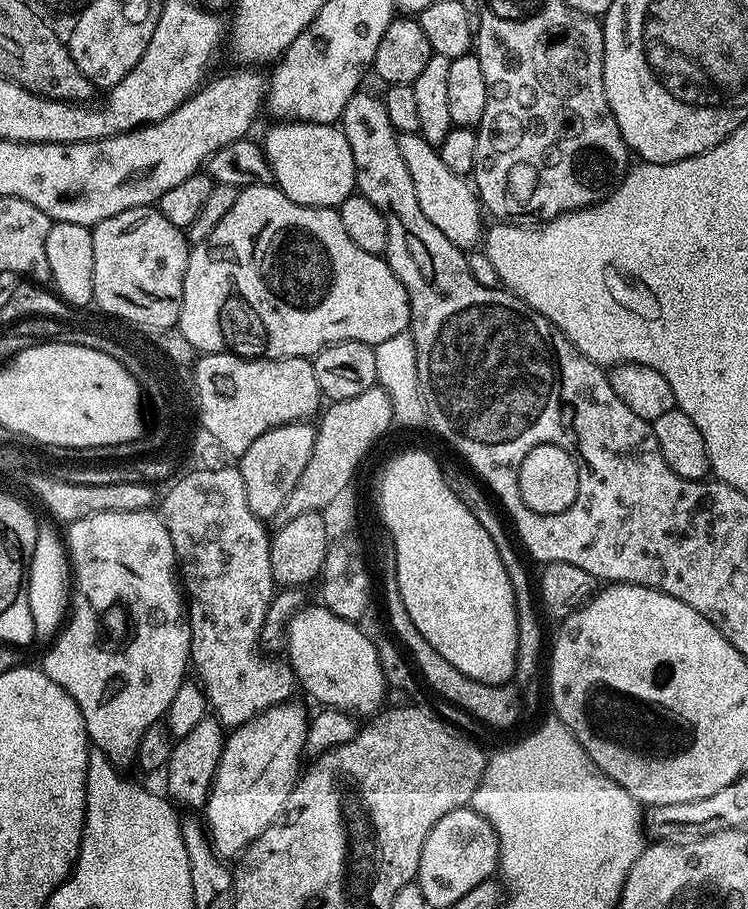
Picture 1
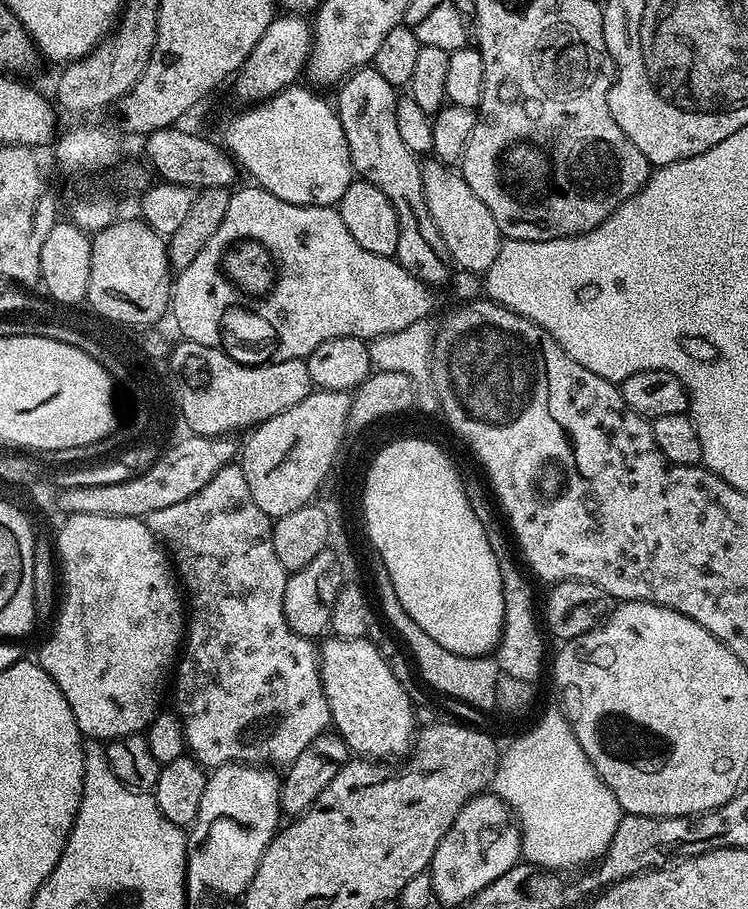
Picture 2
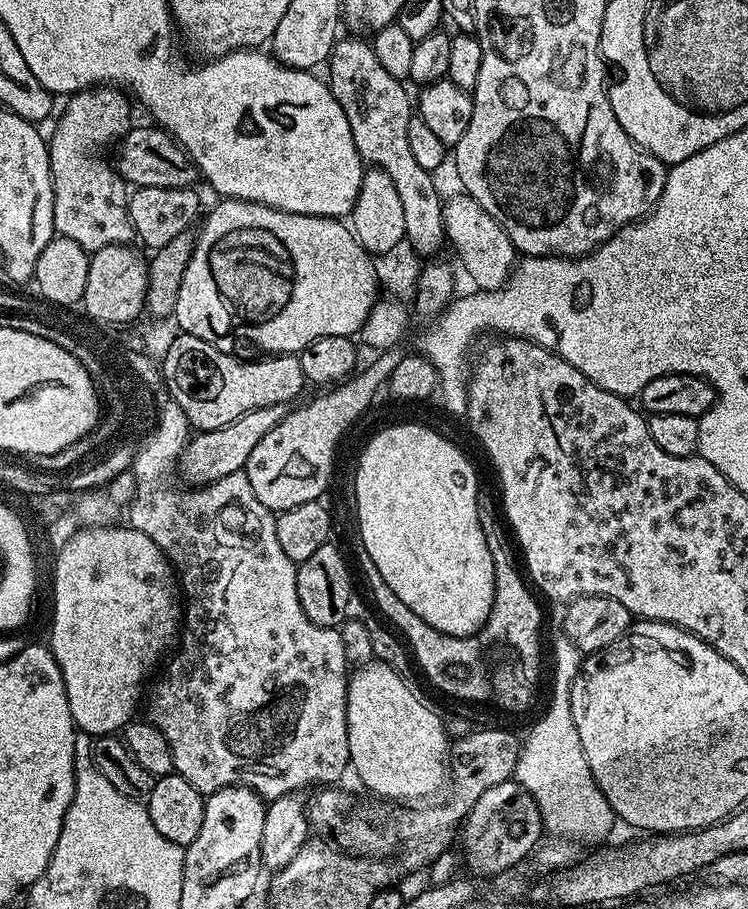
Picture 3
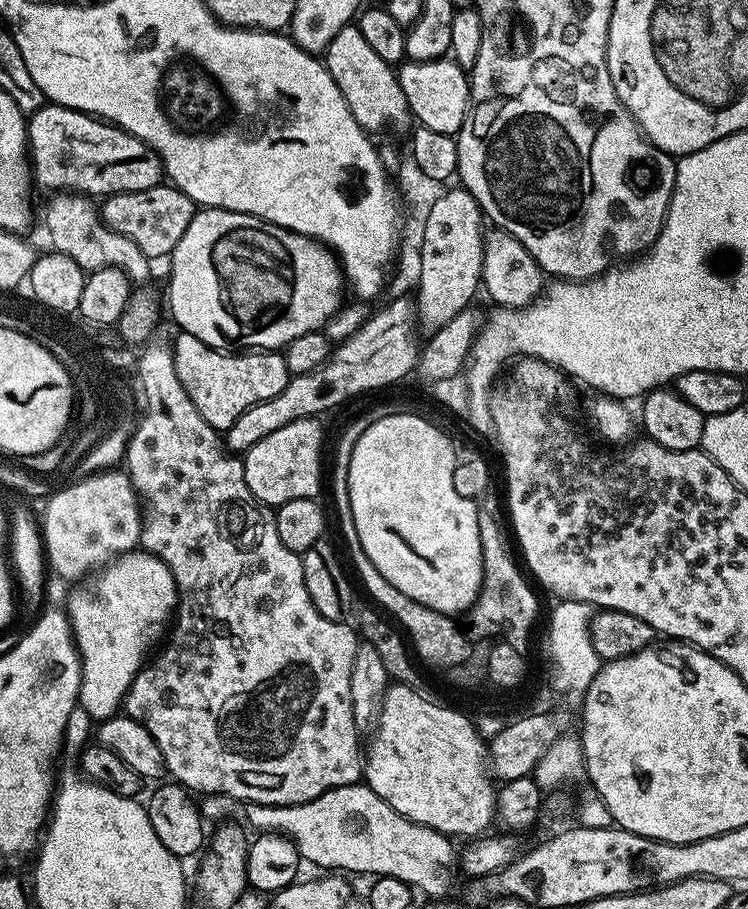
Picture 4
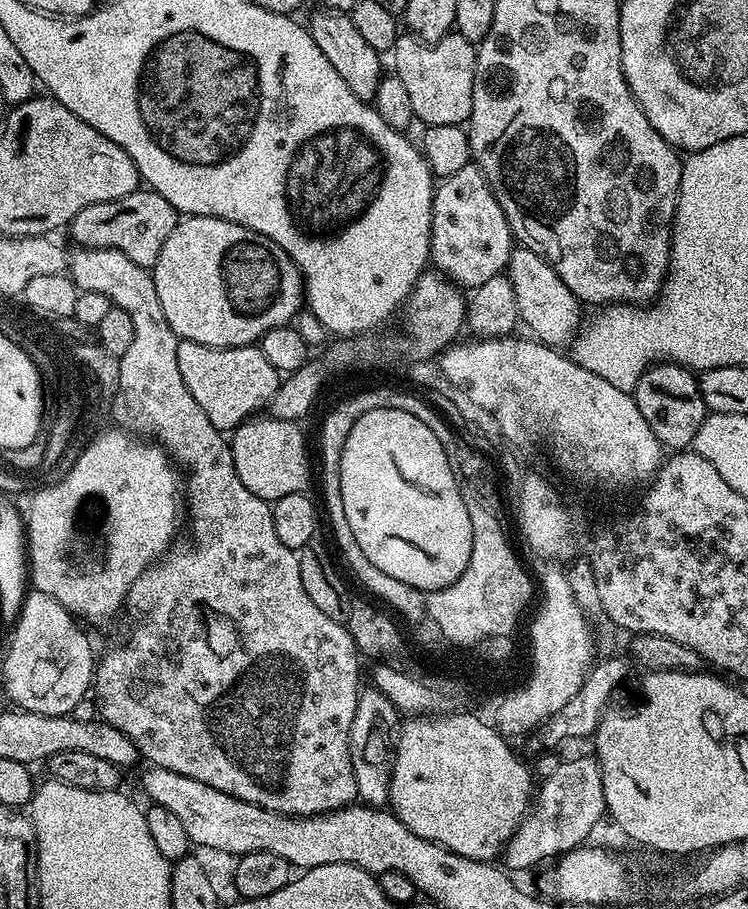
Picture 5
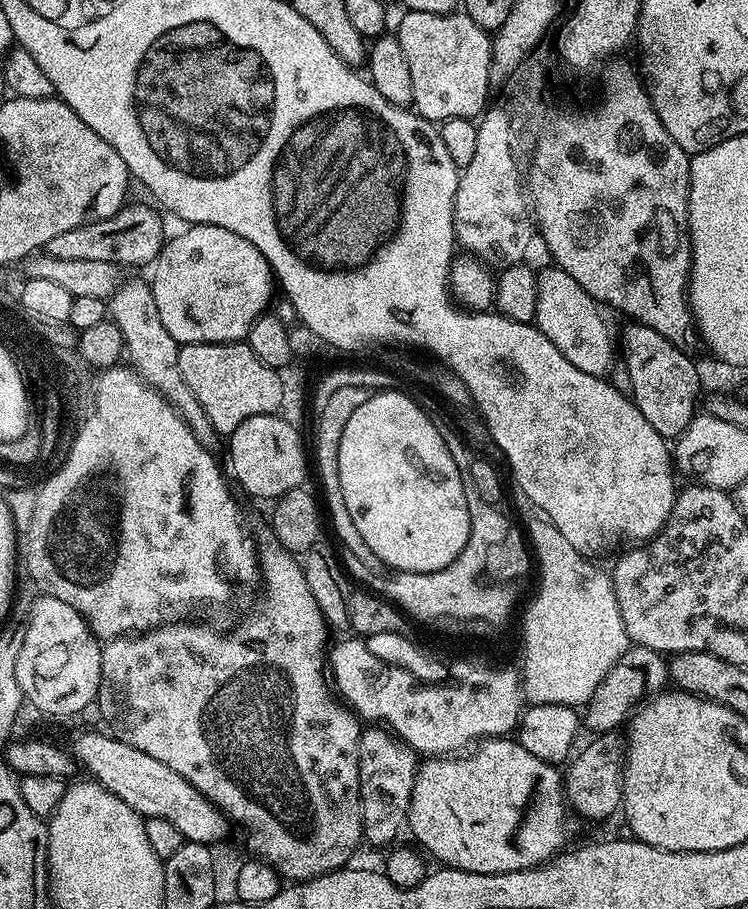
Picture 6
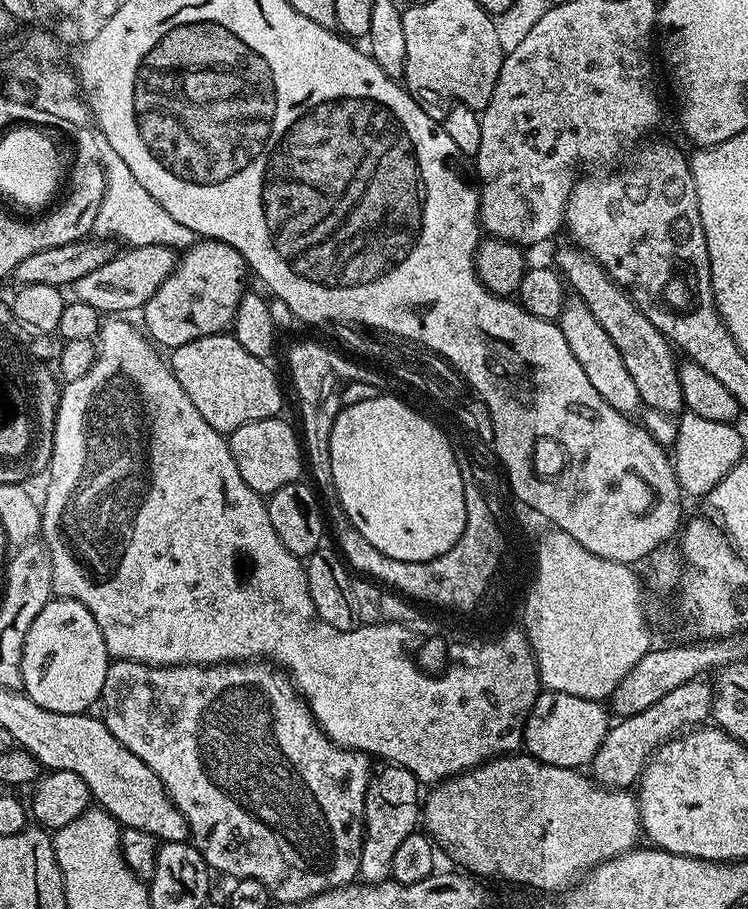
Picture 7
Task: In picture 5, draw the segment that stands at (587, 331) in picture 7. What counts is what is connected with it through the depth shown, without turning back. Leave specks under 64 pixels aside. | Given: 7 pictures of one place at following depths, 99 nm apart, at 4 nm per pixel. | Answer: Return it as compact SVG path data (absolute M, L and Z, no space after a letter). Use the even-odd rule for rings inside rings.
M523 246L512 249L506 275L514 286L514 298L518 302L519 323L529 328L531 335L542 344L557 350L563 349L575 339L581 329L582 304L558 274L534 250Z

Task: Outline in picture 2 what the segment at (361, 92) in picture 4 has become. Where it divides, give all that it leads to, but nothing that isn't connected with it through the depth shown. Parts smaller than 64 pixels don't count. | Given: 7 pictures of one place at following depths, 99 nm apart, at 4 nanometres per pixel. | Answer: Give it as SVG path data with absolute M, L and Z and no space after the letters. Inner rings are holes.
M375 66L359 68L345 76L339 85L334 107L342 122L346 142L350 146L352 171L359 179L378 188L393 204L397 212L398 244L395 259L407 272L413 272L429 286L437 286L448 276L450 257L434 218L426 206L426 194L422 190L421 161L402 142L396 121L397 85L386 82Z

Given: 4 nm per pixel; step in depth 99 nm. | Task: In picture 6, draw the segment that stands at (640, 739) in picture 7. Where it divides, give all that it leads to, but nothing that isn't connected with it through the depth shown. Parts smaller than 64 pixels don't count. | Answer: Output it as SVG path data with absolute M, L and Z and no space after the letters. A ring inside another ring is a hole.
M601 733L592 738L578 754L569 761L564 772L565 799L584 818L602 820L619 811L623 801L623 767L626 744L619 733Z

